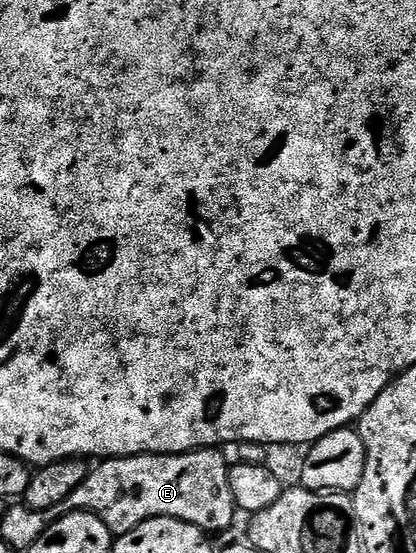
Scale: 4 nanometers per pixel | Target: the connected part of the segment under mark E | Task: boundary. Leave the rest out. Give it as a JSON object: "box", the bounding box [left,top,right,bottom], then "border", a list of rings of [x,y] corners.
{"box":[59,448,238,536],"border":[[[220,448],[192,450],[188,454],[139,454],[125,458],[106,458],[100,466],[89,469],[88,478],[80,487],[62,500],[59,509],[64,512],[87,510],[89,514],[99,514],[106,528],[114,536],[128,534],[138,524],[155,518],[177,518],[191,526],[215,536],[219,530],[228,530],[238,517],[234,492],[230,490],[230,463],[224,458]]]}

